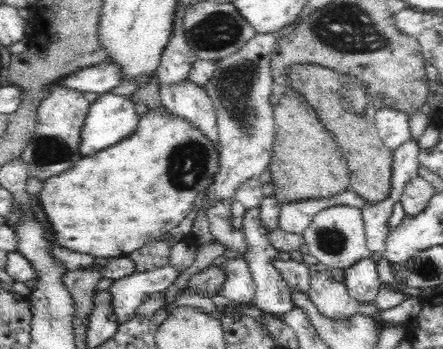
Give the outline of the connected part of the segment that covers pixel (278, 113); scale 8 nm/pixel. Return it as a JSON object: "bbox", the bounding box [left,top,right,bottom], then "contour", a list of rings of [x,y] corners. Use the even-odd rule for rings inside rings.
{"bbox":[268,87,351,205],"contour":[[[287,87],[274,106],[275,142],[268,167],[270,181],[275,186],[274,196],[285,205],[303,199],[329,199],[350,190],[351,173],[347,160],[343,159],[339,145],[333,140],[313,107],[305,102],[298,91]]]}

